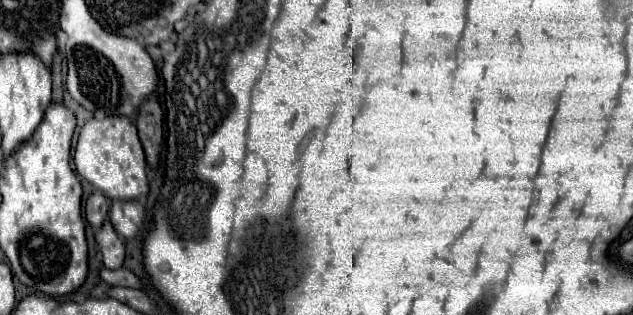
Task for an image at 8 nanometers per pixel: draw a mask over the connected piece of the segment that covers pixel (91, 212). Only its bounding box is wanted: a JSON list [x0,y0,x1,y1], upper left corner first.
[86,191,108,227]

